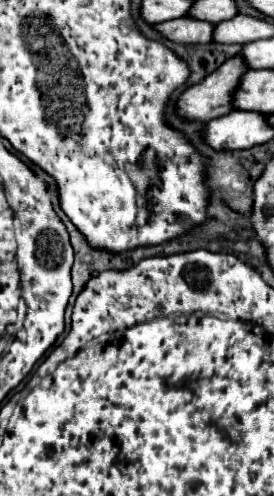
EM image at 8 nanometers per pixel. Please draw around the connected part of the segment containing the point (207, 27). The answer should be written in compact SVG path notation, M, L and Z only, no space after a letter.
M188 16L154 26L156 32L160 32L164 38L176 44L208 44L212 36L212 28L214 24L200 22L200 20L188 20Z

